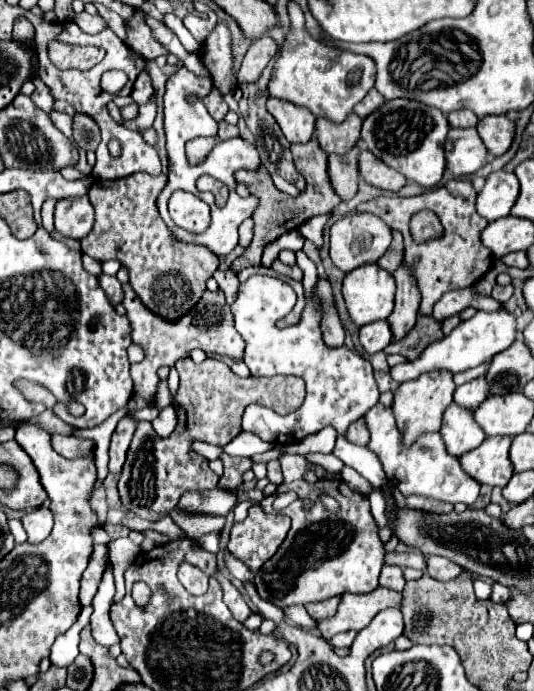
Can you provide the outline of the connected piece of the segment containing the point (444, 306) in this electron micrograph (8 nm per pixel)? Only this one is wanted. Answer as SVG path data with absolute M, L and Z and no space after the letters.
M476 286L470 288L462 288L462 290L452 290L446 296L442 296L442 300L434 306L434 320L444 322L450 316L460 314L466 308L476 308L476 310L486 310L486 312L494 312L500 308L500 304L492 298L492 296L480 296L476 292Z

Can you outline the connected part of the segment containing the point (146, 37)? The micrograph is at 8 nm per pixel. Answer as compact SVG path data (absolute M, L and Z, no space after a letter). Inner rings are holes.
M142 12L134 14L130 24L128 24L128 46L132 50L136 50L140 56L144 56L146 60L154 60L159 56L168 55L168 51L152 36L150 28L140 26L142 22Z

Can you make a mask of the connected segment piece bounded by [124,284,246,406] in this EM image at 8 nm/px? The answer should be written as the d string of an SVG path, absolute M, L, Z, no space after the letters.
M124 284L124 308L128 312L128 320L132 326L132 334L130 334L132 342L138 344L146 354L142 364L130 366L130 376L134 382L134 394L144 398L148 406L154 404L154 398L158 392L158 382L160 382L160 378L156 374L158 368L176 364L180 358L190 356L190 350L200 348L206 354L230 356L234 360L242 360L242 356L244 356L246 342L234 328L234 316L230 312L230 306L224 300L222 290L216 290L216 292L206 290L202 300L196 304L194 312L188 312L176 324L170 324L168 320L162 320L160 316L156 318L148 308L144 308L144 304L140 304L138 296L134 296L134 290L130 288L130 284Z

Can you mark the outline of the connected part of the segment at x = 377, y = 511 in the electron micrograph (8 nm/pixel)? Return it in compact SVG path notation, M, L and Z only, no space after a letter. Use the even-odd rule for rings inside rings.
M374 488L368 496L371 507L371 514L378 527L387 527L388 520L385 516L386 502L381 488Z

